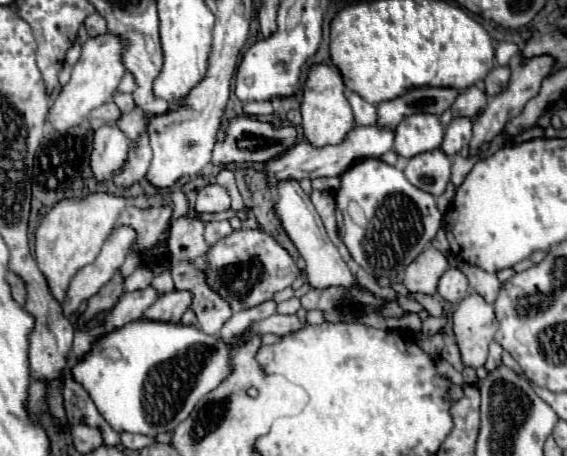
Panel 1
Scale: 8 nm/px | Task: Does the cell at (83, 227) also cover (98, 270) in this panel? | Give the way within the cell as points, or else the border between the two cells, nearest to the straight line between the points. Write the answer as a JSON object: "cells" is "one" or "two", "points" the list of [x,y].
{"cells":"two","points":[[62,302],[65,300],[68,288],[75,275],[83,267],[93,263],[101,252],[105,239],[107,239],[110,232],[117,225]]}

